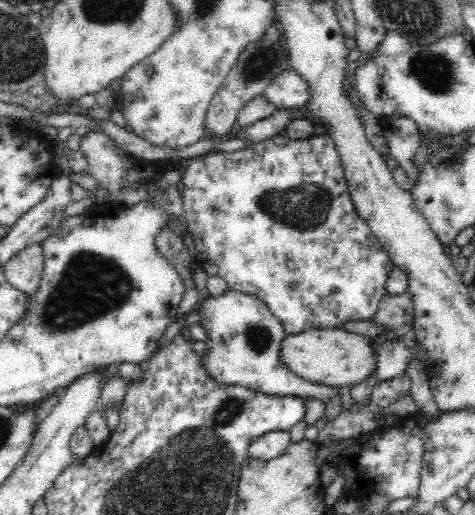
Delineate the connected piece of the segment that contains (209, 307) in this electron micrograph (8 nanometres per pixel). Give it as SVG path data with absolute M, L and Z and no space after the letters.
M229 289L222 296L209 295L196 307L204 315L201 324L206 330L207 354L199 359L205 373L214 381L226 386L245 386L268 396L316 398L328 402L339 394L338 389L308 381L293 373L280 362L280 348L285 338L284 325L272 314L269 307L256 296Z

